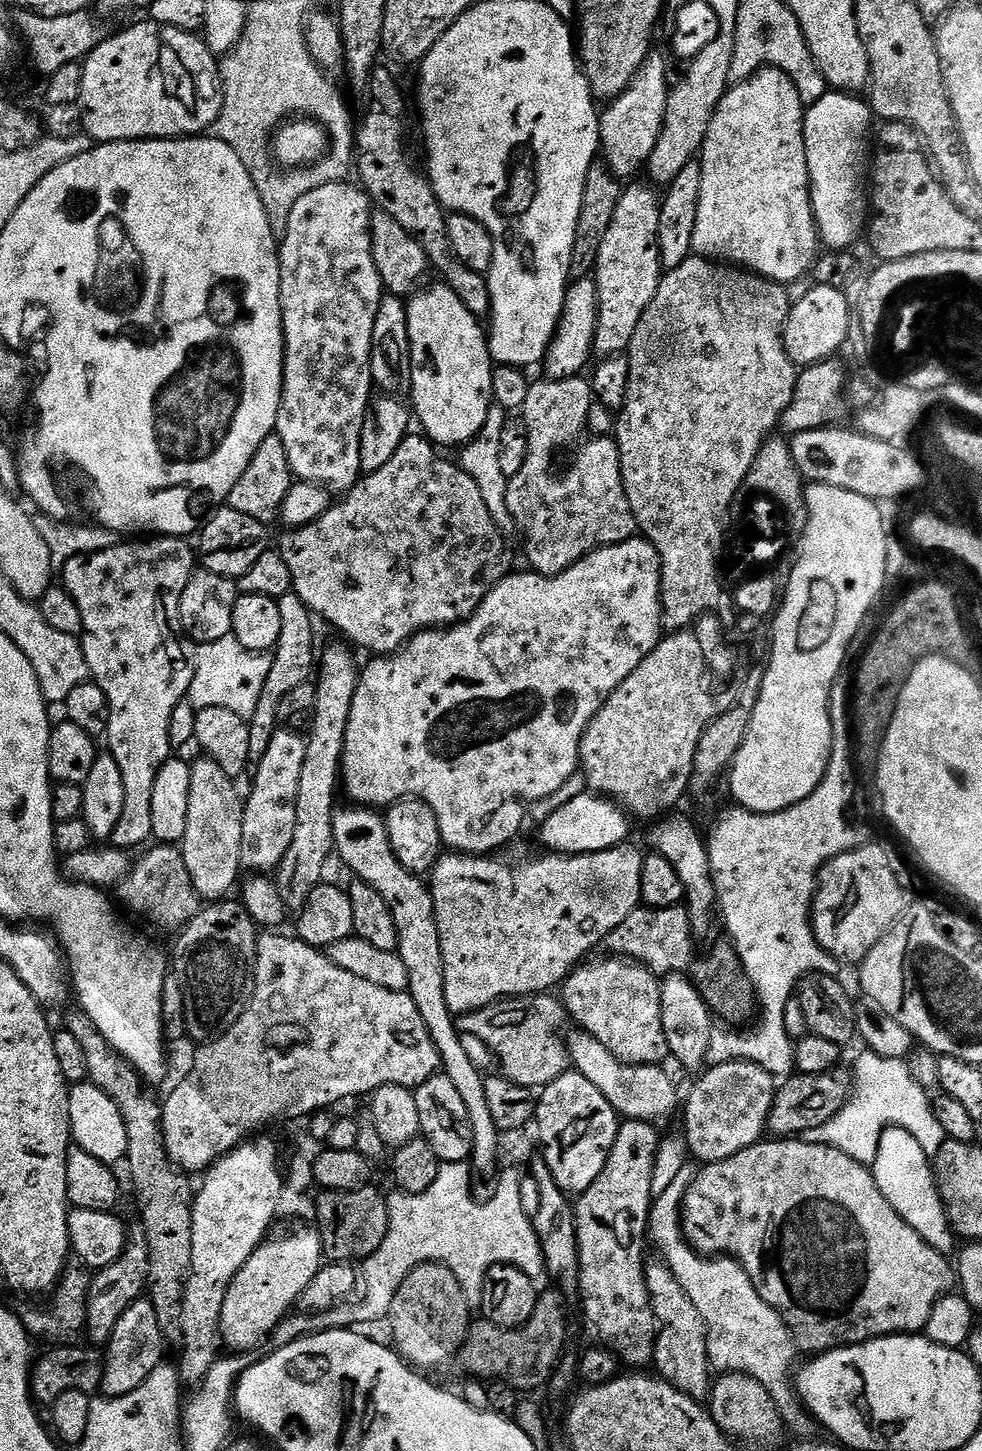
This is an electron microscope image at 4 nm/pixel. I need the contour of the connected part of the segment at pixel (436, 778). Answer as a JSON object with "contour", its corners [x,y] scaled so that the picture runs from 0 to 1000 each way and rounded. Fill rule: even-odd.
{"contour":[[[645,371],[643,372],[634,372],[632,375],[623,375],[620,378],[609,378],[602,380],[599,383],[594,383],[582,391],[568,395],[566,397],[551,397],[550,395],[541,393],[534,393],[531,397],[517,397],[505,400],[498,405],[493,414],[485,418],[485,421],[477,425],[476,427],[468,428],[467,430],[459,431],[449,431],[447,433],[438,433],[429,434],[407,447],[406,449],[398,451],[387,451],[375,458],[370,458],[369,462],[366,464],[364,474],[360,476],[359,486],[356,487],[355,499],[352,500],[350,518],[347,520],[348,530],[348,546],[355,549],[357,553],[363,555],[374,555],[384,558],[394,558],[405,551],[412,550],[423,550],[434,553],[438,555],[438,558],[442,558],[442,564],[446,564],[446,572],[448,573],[448,581],[453,585],[459,586],[464,589],[501,589],[512,582],[517,582],[530,573],[534,565],[539,564],[540,558],[544,553],[548,553],[548,550],[556,550],[556,547],[564,547],[564,544],[568,544],[568,542],[572,542],[572,539],[576,539],[581,535],[588,534],[591,529],[591,512],[597,506],[597,503],[601,500],[603,496],[609,492],[609,489],[613,489],[613,487],[621,481],[621,478],[625,476],[629,476],[629,473],[633,470],[637,470],[637,467],[642,467],[642,465],[650,460],[654,456],[667,448],[669,444],[674,440],[674,420],[672,418],[672,382],[670,379],[658,371]]]}

